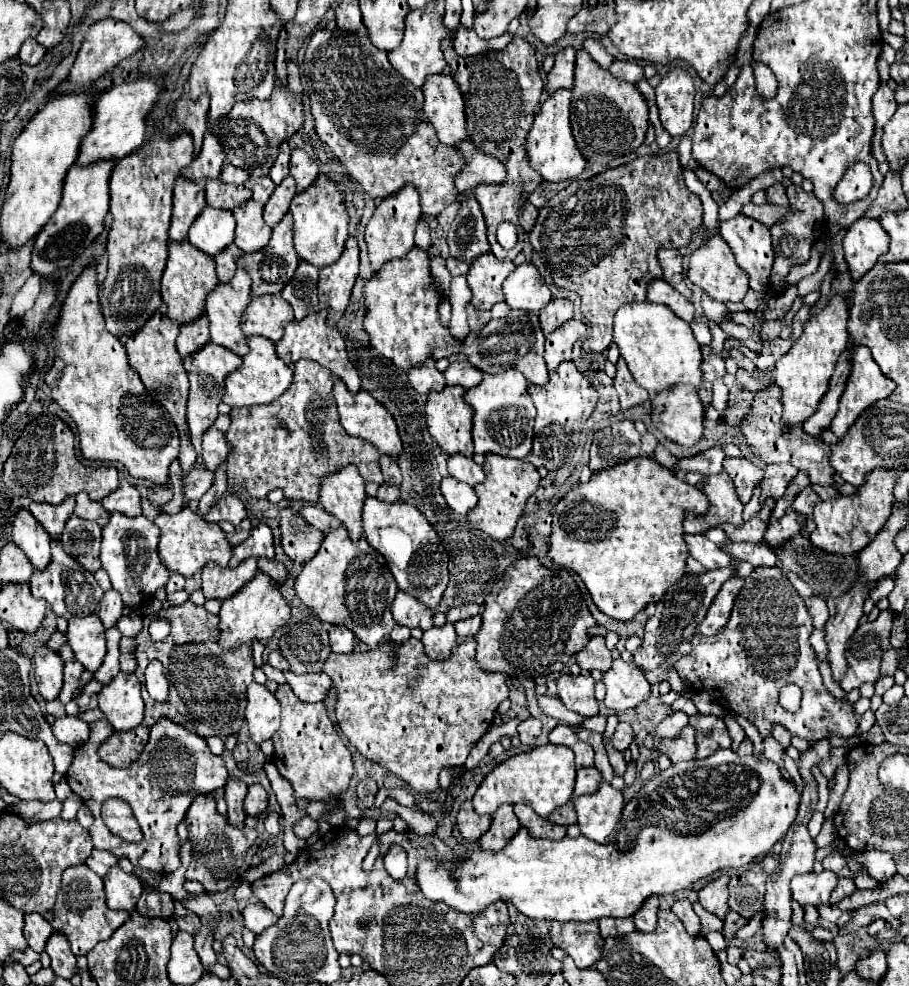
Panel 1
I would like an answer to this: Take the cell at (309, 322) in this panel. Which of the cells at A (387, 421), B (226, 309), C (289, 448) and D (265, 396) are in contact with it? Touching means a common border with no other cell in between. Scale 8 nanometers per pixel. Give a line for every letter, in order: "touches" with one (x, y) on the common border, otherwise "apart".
A: touches (347, 388)
B: apart
C: touches (316, 363)
D: touches (281, 358)

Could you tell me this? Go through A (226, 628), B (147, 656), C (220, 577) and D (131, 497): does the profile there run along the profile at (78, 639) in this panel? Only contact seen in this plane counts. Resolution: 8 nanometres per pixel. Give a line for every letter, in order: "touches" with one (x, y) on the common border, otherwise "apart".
A: apart
B: apart
C: apart
D: apart

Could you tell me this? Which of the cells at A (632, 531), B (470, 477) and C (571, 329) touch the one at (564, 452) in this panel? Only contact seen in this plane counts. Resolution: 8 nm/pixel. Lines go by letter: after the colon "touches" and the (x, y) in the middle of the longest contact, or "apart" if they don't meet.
A: apart
B: apart
C: touches (558, 365)

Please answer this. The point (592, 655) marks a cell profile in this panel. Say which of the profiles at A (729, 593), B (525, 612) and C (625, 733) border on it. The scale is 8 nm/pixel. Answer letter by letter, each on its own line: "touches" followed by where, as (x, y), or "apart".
A: apart
B: touches (583, 646)
C: apart

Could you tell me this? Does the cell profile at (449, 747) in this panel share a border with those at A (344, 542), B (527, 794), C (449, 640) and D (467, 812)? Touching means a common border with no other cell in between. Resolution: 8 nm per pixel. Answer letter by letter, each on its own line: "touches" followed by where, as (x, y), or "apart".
A: touches (379, 644)
B: apart
C: touches (431, 658)
D: apart

